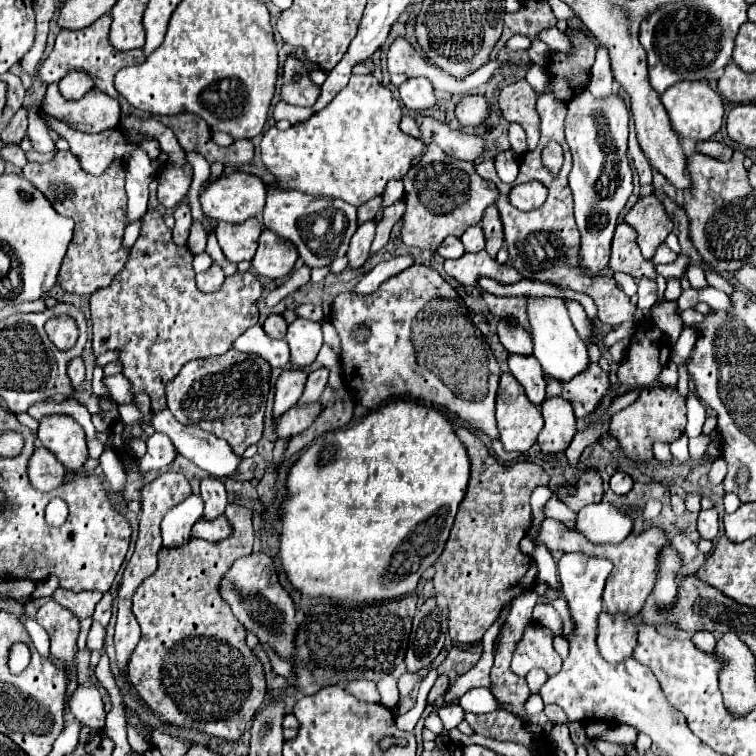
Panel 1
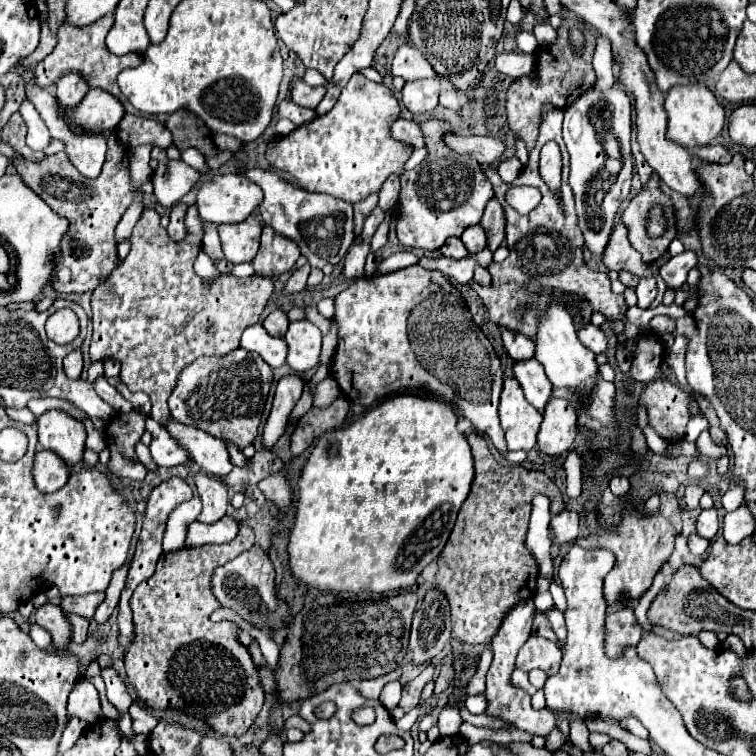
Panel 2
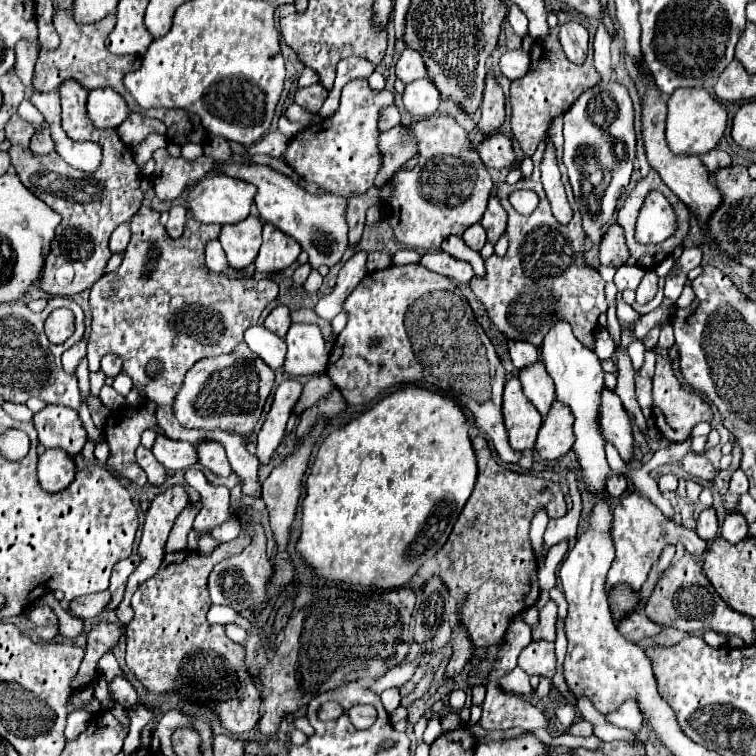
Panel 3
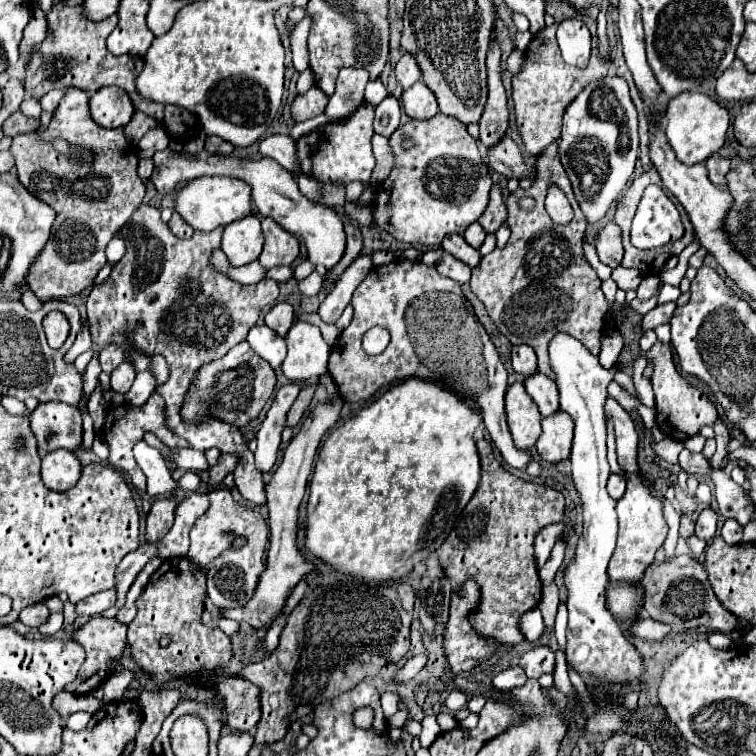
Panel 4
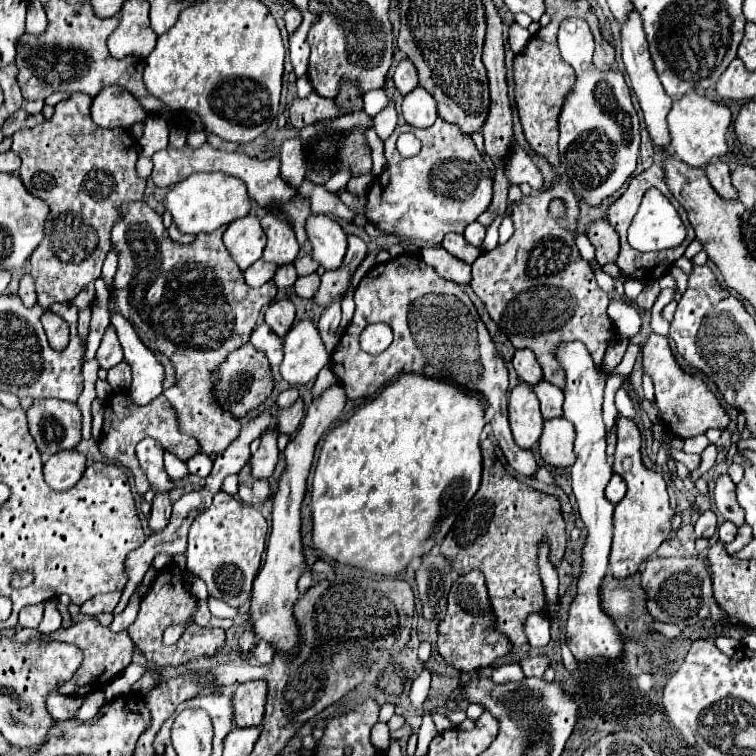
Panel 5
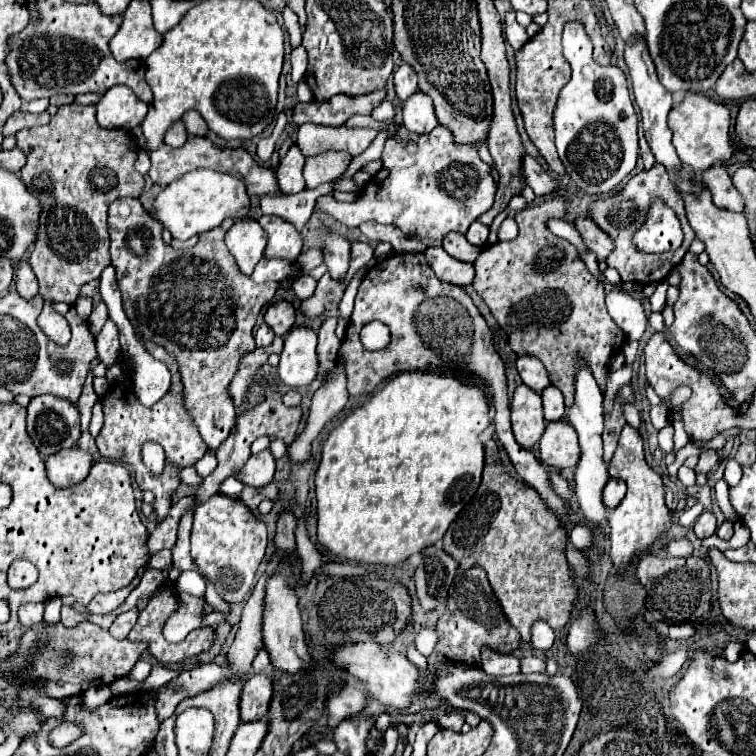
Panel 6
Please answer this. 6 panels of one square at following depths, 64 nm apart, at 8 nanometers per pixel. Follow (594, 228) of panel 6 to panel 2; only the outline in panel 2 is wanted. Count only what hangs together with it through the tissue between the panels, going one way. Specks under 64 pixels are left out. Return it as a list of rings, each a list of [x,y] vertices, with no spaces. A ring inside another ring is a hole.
[[[616,224],[608,242],[608,248],[604,252],[604,266],[608,270],[626,270],[638,278],[650,278],[656,276],[658,266],[642,262],[640,252],[636,252],[628,240],[628,228],[624,224]]]

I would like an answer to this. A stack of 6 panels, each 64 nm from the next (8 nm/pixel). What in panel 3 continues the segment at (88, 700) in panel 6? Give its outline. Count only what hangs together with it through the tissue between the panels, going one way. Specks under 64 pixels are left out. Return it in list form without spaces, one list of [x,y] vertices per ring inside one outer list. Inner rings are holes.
[[[70,712],[68,714],[68,724],[66,724],[66,740],[74,740],[80,736],[80,732],[84,732],[84,728],[90,722],[90,714],[88,712]]]

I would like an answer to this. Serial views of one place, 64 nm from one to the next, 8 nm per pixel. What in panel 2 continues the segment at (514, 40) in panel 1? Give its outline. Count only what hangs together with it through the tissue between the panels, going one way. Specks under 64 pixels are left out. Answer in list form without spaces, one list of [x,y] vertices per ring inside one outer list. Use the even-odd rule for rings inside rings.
[[[519,32],[516,35],[517,50],[523,53],[533,53],[537,48],[537,40],[532,33]]]

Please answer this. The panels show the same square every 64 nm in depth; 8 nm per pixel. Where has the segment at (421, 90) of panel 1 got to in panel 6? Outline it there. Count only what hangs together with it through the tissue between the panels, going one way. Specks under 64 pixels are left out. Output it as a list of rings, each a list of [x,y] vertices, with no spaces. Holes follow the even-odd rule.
[[[414,92],[404,104],[402,104],[402,114],[404,114],[404,126],[410,132],[424,134],[430,132],[438,120],[434,114],[434,104],[430,96],[424,96],[424,92]]]

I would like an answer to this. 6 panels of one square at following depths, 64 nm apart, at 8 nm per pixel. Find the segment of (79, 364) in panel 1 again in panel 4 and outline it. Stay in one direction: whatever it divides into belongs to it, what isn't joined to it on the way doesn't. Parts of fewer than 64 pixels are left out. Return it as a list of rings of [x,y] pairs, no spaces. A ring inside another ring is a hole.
[[[84,322],[84,328],[82,328],[82,332],[78,334],[78,338],[76,338],[76,342],[74,342],[74,346],[66,352],[66,356],[64,356],[64,360],[68,362],[68,364],[74,364],[74,360],[82,354],[82,352],[86,352],[90,348],[90,332],[88,332],[88,324]]]

